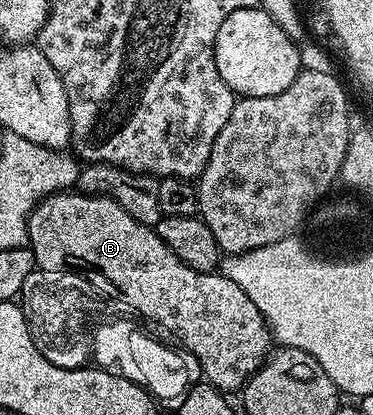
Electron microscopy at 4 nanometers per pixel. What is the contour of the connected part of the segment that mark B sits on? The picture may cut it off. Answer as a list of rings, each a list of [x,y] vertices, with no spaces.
[[[60,192],[44,198],[36,206],[31,217],[27,219],[27,242],[35,257],[35,265],[47,274],[63,274],[66,270],[80,270],[86,281],[99,282],[99,286],[107,286],[111,294],[123,294],[131,306],[139,306],[143,314],[151,314],[151,318],[159,318],[159,322],[167,322],[179,338],[183,338],[183,346],[189,348],[192,359],[203,369],[208,383],[220,392],[227,390],[242,391],[243,385],[259,371],[273,349],[273,335],[267,321],[257,312],[257,304],[233,284],[225,275],[212,272],[197,272],[189,268],[155,234],[152,227],[141,224],[121,208],[112,198],[103,198],[99,194],[82,192]]]

